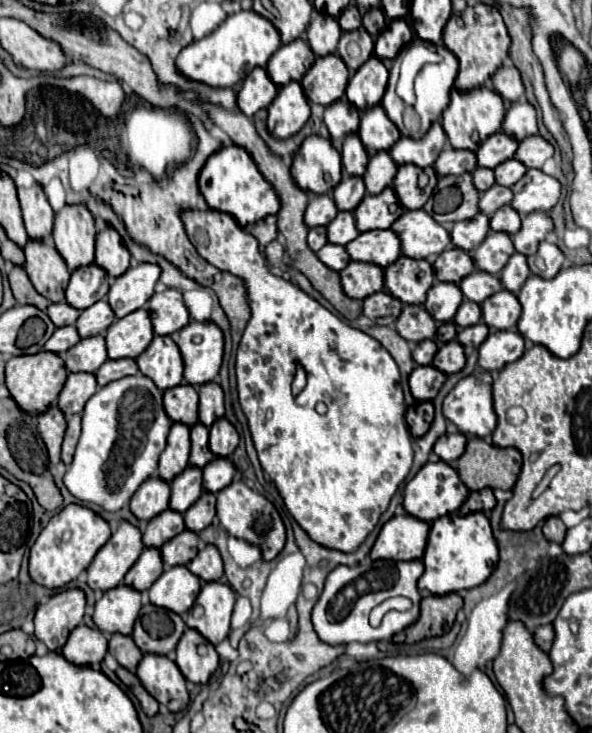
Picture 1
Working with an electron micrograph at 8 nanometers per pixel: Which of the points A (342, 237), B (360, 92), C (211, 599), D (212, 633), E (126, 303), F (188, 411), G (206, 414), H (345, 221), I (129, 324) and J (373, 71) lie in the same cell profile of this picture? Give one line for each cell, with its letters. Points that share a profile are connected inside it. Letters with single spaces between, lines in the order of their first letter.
A H
B J
C D
E
F
G
I

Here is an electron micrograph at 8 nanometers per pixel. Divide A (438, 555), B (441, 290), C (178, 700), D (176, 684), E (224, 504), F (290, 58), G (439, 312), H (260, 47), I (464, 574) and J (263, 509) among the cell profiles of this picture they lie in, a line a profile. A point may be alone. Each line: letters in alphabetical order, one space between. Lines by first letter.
A I
B G
C D
E J
F
H

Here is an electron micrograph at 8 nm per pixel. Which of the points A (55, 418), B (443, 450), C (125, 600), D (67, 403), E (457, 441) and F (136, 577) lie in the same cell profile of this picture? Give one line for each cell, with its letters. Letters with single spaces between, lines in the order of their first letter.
A
B E
C
D
F

